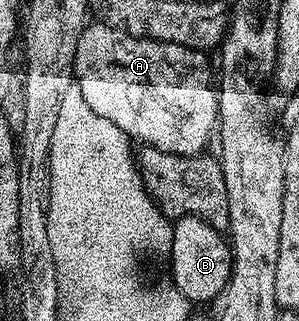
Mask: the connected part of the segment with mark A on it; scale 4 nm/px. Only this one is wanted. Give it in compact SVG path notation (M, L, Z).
M95 21L83 28L77 41L73 79L87 107L113 121L132 140L140 139L140 144L174 155L197 155L208 150L207 142L212 142L219 122L219 97L213 79L211 83L207 59L202 51L176 43L158 43L156 39L139 39Z

